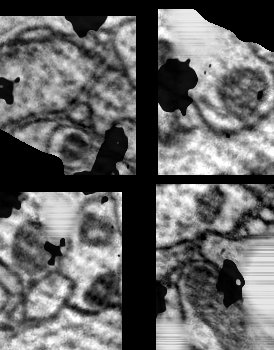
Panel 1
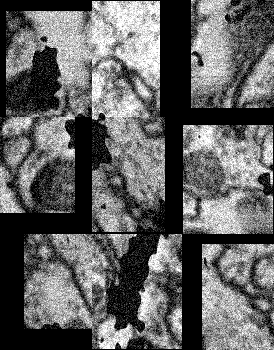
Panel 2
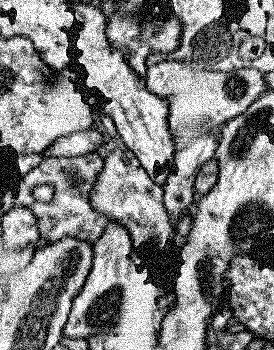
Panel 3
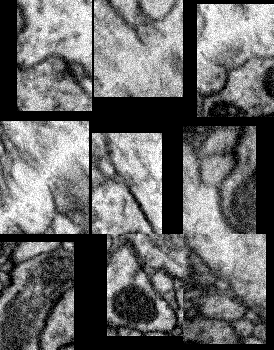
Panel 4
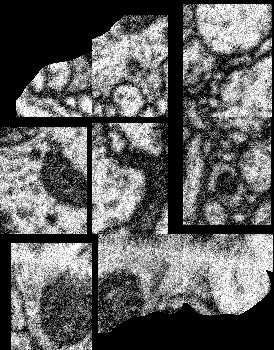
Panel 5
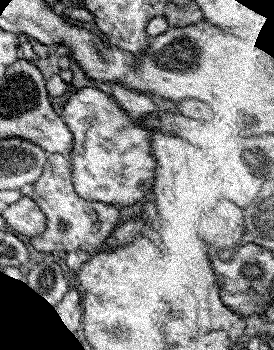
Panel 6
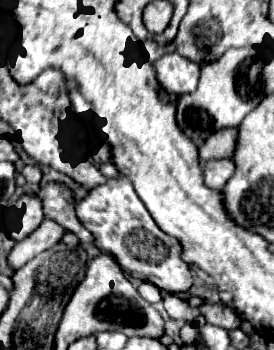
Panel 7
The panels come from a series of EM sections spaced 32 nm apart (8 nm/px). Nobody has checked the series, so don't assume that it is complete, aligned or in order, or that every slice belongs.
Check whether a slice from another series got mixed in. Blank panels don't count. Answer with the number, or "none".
5

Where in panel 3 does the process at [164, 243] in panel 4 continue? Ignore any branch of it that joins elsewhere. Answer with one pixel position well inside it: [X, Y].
[127, 193]

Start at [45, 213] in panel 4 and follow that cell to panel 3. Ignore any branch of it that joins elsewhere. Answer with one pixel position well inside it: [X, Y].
[19, 228]

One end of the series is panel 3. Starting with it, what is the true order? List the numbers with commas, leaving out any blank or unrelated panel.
3, 6, 1, 2, 7, 4

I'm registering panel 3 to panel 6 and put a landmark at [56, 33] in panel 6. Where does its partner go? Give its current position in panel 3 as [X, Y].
[183, 320]

